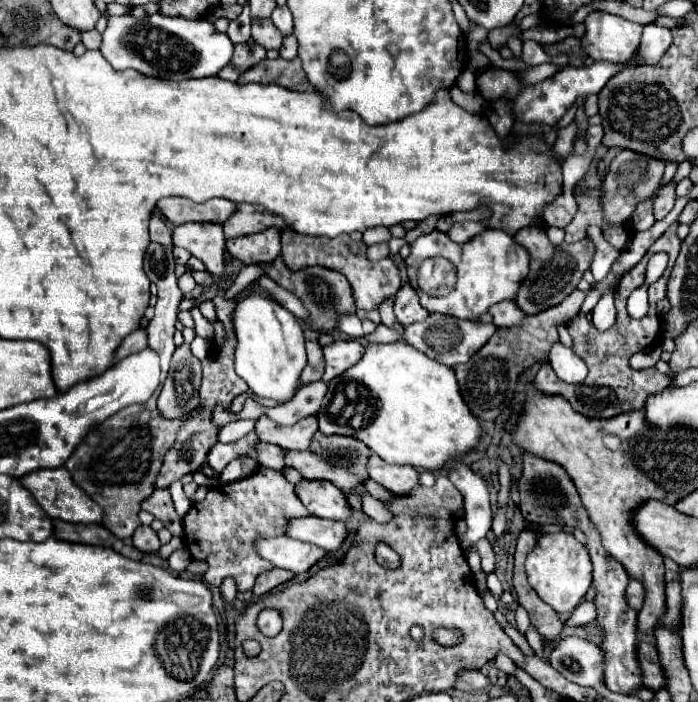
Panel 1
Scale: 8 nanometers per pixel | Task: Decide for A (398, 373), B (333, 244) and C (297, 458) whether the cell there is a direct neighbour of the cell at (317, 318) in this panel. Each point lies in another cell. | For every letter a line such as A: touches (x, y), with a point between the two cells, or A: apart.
A: apart
B: touches (326, 268)
C: apart

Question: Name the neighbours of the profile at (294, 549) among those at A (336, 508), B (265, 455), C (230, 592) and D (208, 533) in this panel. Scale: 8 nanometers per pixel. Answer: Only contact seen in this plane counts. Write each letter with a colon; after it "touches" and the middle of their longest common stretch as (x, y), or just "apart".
A: apart
B: apart
C: apart
D: touches (256, 549)

